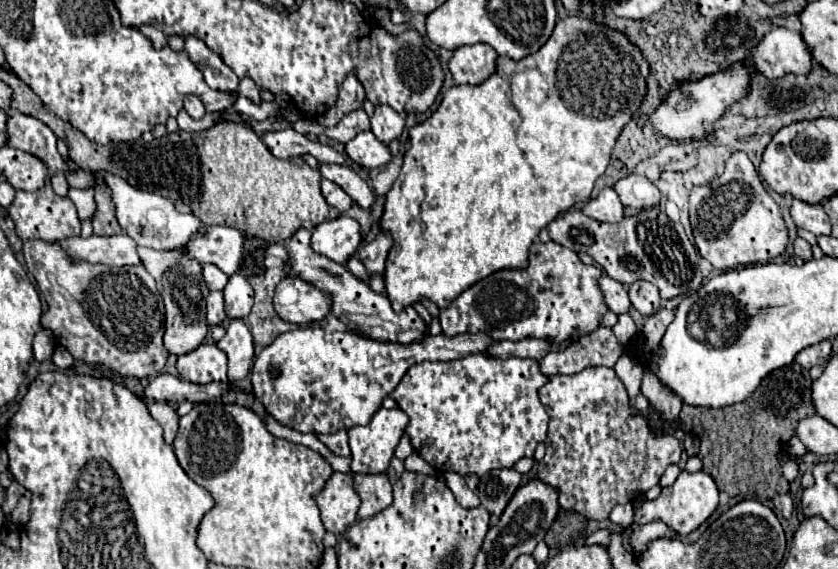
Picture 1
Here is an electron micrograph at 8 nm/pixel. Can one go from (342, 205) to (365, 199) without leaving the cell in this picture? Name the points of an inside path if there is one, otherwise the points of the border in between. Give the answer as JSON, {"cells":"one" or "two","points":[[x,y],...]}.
{"cells":"two","points":[[322,178],[329,179],[329,181],[339,185],[353,199],[354,204]]}

